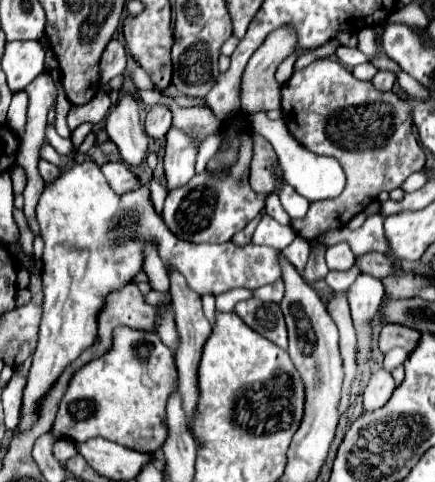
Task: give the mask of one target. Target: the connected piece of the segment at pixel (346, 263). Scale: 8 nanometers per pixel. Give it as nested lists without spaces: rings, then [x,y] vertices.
[[[338,243],[338,245],[332,245],[328,247],[326,251],[326,263],[330,269],[340,269],[340,271],[346,271],[354,265],[354,253],[350,249],[348,243]]]

